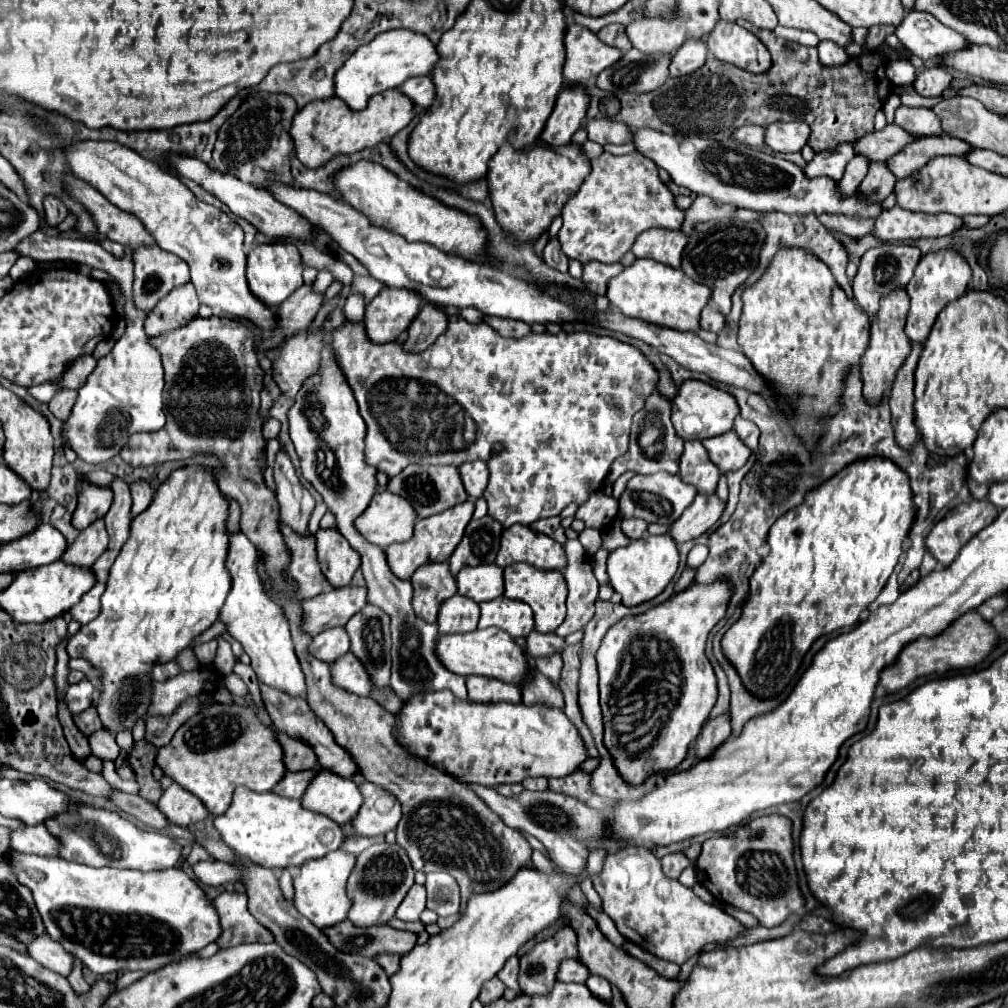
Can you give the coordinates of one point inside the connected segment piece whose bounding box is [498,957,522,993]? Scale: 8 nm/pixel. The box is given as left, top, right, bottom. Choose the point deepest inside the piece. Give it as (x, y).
(508, 974)

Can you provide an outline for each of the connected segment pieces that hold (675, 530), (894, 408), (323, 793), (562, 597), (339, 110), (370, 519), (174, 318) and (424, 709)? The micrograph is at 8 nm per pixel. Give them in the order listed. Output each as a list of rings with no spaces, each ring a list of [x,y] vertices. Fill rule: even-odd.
[[[698,495],[694,503],[682,513],[682,517],[676,523],[672,523],[670,527],[672,539],[680,545],[700,537],[720,519],[722,511],[724,511],[724,503],[716,495],[712,497]]]
[[[912,343],[912,351],[904,365],[898,369],[890,391],[892,425],[900,447],[912,447],[912,443],[918,439],[918,429],[914,423],[914,369],[918,365],[920,353],[922,345]]]
[[[320,765],[314,771],[314,779],[302,797],[304,809],[322,813],[338,825],[346,825],[362,805],[362,795],[356,783],[336,777],[332,771],[322,769]]]
[[[514,563],[504,569],[504,597],[520,599],[528,603],[534,611],[534,623],[540,633],[552,633],[562,625],[566,617],[566,597],[568,587],[560,571],[540,571],[526,563]]]
[[[392,89],[388,93],[376,93],[368,99],[366,109],[354,111],[340,97],[328,97],[320,101],[312,101],[302,107],[292,121],[290,135],[294,139],[296,157],[306,167],[320,167],[334,157],[334,153],[354,153],[364,147],[374,147],[376,143],[390,139],[400,129],[404,129],[414,117],[414,103],[408,95]]]
[[[378,491],[368,509],[354,521],[358,533],[382,549],[392,543],[404,543],[412,537],[416,511],[408,501],[388,491]]]
[[[184,283],[172,289],[148,313],[148,321],[146,321],[148,335],[156,337],[160,333],[166,333],[184,325],[184,321],[188,321],[198,313],[198,307],[200,307],[200,301],[192,283]]]
[[[448,689],[422,693],[404,703],[396,723],[396,737],[400,737],[400,741],[412,749],[412,753],[426,759],[428,763],[442,763],[446,773],[464,781],[492,787],[500,783],[518,783],[524,777],[566,777],[580,769],[580,765],[588,759],[588,749],[578,729],[560,709],[548,709],[542,705],[526,707],[522,703],[512,705],[506,701],[488,705],[472,703],[468,699],[456,699],[452,693],[448,693]]]

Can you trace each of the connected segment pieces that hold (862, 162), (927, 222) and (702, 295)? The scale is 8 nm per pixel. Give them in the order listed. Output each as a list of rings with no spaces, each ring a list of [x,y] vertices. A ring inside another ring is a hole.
[[[856,155],[848,167],[846,167],[846,173],[844,177],[840,179],[840,189],[844,189],[844,193],[856,193],[862,179],[866,177],[868,173],[868,159],[864,155]]]
[[[894,205],[876,219],[874,235],[882,241],[892,243],[906,239],[922,239],[922,237],[944,237],[954,233],[962,225],[964,219],[956,215],[948,215],[948,213],[928,215],[928,213],[900,209],[898,205]]]
[[[636,259],[630,267],[624,267],[618,277],[612,277],[608,281],[606,297],[612,307],[628,317],[642,319],[660,327],[670,327],[676,331],[696,331],[700,311],[710,297],[710,289],[686,277],[680,269],[672,269],[654,259]]]

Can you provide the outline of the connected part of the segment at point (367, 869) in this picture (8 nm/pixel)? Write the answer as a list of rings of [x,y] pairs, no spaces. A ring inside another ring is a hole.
[[[382,843],[368,847],[358,855],[356,865],[348,877],[346,887],[348,887],[348,897],[352,901],[352,907],[348,911],[348,921],[352,921],[358,927],[388,923],[412,885],[414,885],[414,869],[404,849],[400,849],[400,845]]]

